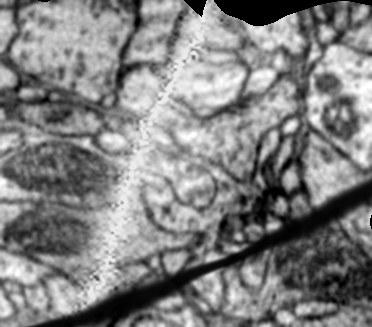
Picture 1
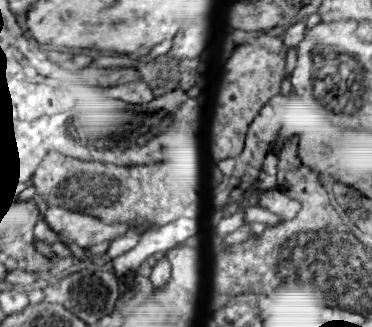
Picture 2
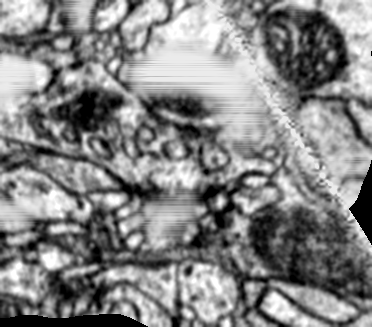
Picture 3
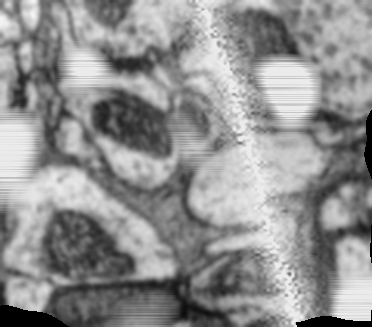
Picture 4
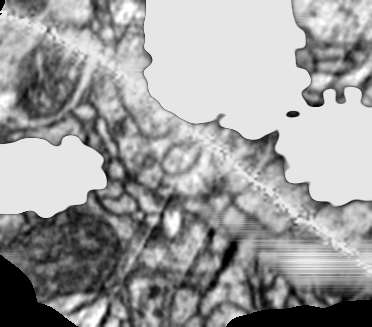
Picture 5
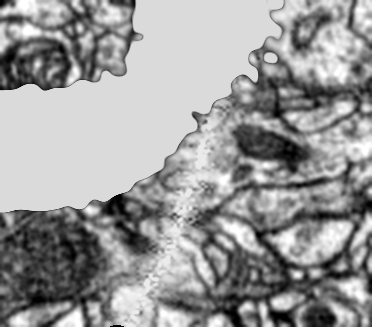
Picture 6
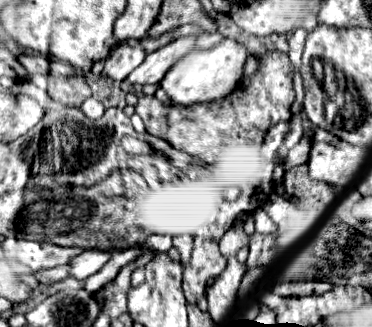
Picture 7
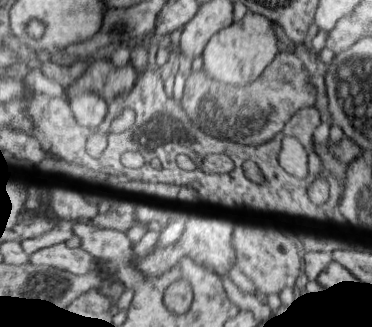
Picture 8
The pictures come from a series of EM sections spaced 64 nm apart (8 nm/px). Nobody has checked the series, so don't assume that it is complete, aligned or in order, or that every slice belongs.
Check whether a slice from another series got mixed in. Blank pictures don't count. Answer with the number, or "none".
4

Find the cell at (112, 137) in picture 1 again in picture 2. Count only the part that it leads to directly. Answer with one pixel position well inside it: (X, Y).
(136, 92)

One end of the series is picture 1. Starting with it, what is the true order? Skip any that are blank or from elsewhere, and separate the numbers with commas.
1, 7, 2, 5, 6, 3, 8

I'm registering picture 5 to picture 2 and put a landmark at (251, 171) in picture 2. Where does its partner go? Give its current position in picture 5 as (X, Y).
(133, 157)

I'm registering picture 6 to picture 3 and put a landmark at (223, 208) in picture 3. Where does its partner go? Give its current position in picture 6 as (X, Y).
(126, 226)

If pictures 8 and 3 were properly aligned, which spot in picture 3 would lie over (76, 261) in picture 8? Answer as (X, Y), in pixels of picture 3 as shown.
(30, 286)

